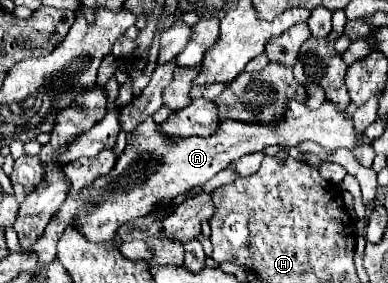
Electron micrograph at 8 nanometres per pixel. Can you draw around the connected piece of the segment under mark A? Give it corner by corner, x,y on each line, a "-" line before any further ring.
289,102
281,122
275,120
273,124
245,124
239,120
223,120
217,132
207,138
191,136
173,142
163,140
157,132
153,118
149,118
131,132
125,152
117,158
117,164
109,174
97,178
91,186
83,188
77,196
69,196
61,204
41,238
37,238
37,242
33,244
33,248
27,250
27,254
37,254
41,266
53,262
57,254
57,242
63,230
71,224
93,242
111,240
117,228
125,222
151,214
157,204
167,204
169,200
191,190
193,186
203,186
219,170
227,168
233,160
265,150
267,146
297,146
303,140
313,140
319,142
327,152
333,152
337,148
351,150
357,138
359,136
353,130
351,118
347,118
345,112
337,110
329,102
323,102
323,106
317,110
309,110
299,102

